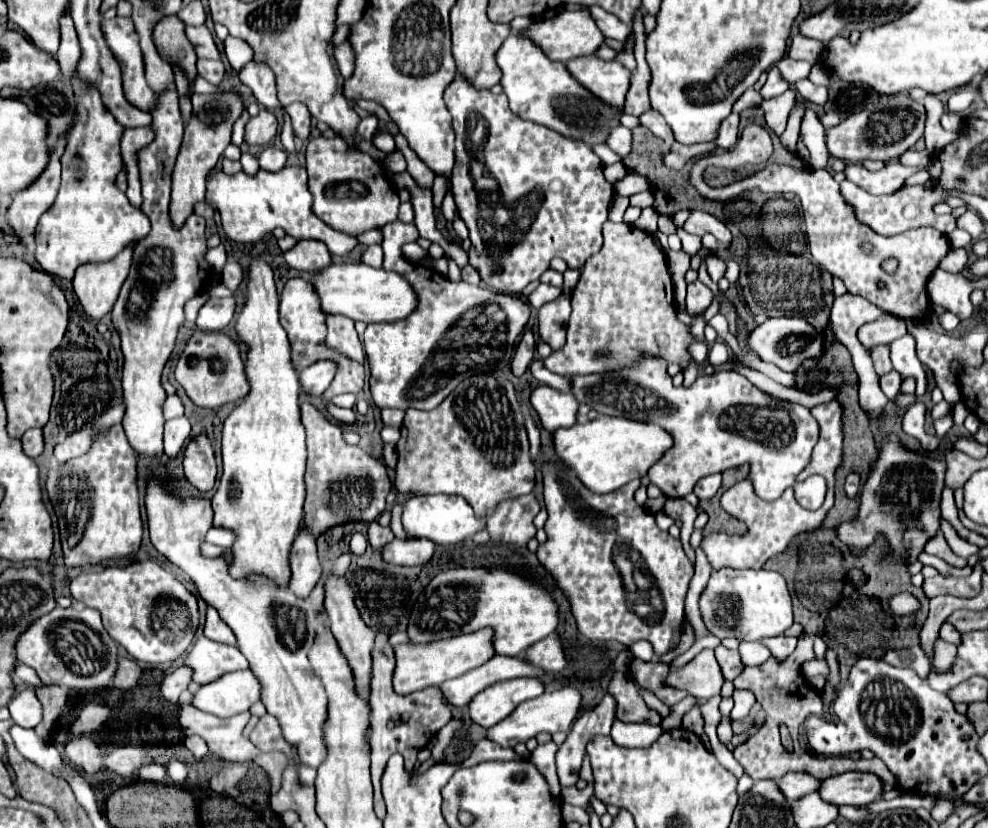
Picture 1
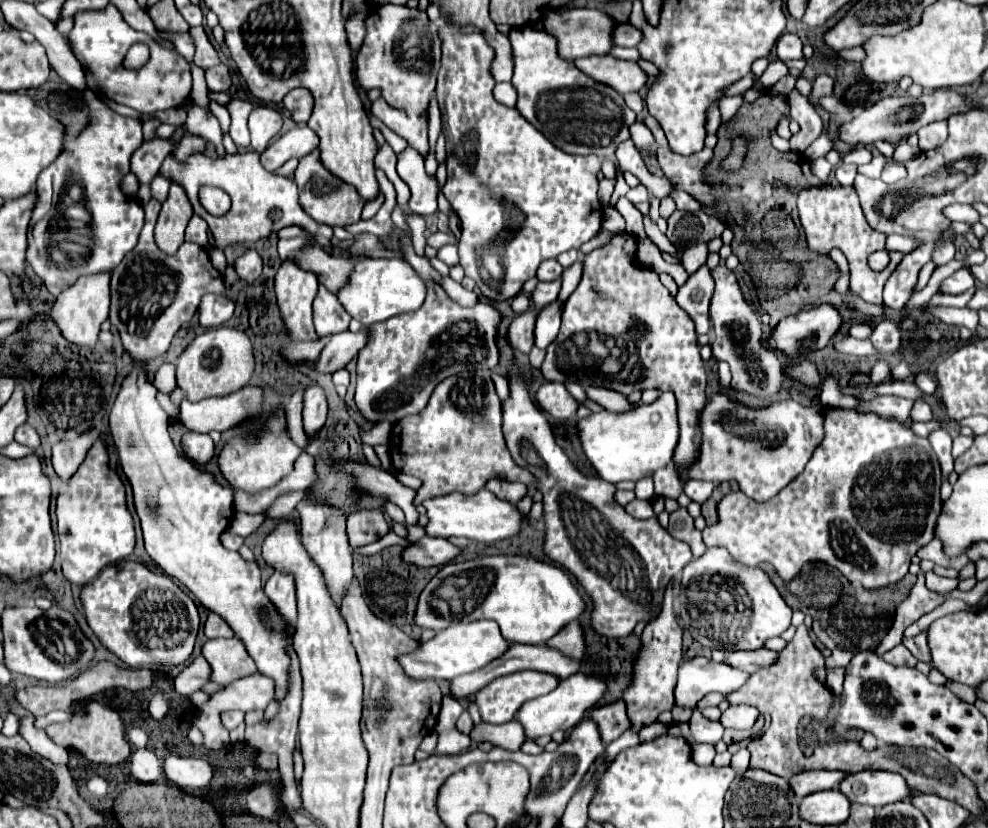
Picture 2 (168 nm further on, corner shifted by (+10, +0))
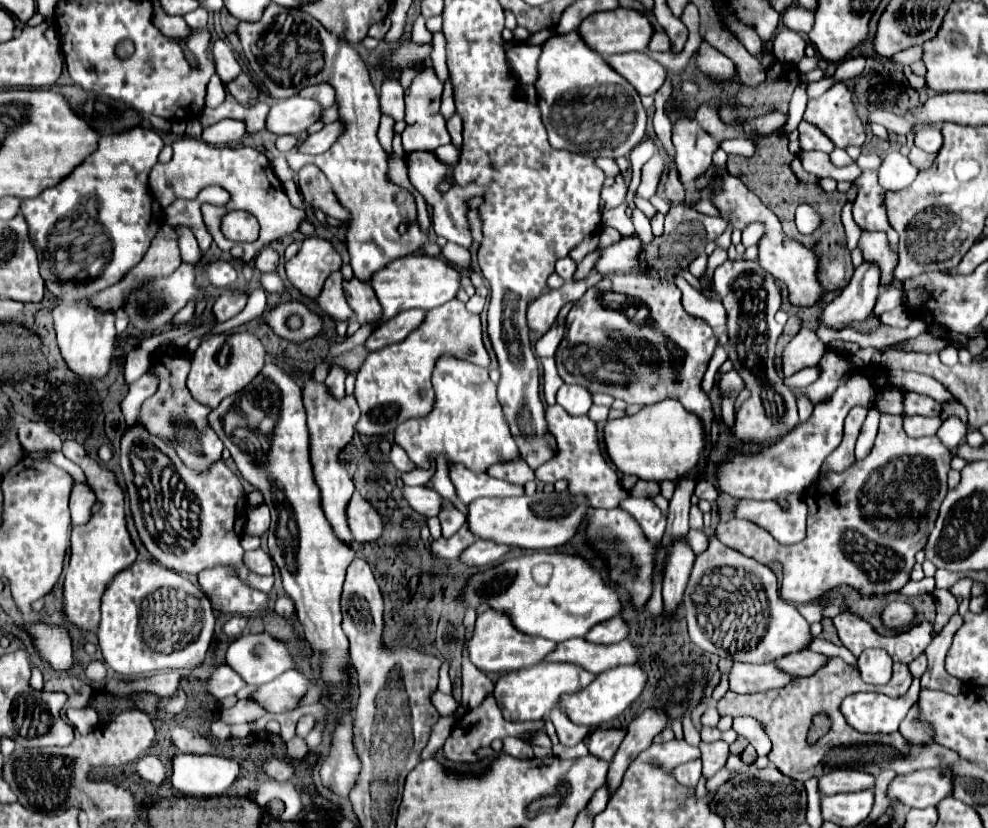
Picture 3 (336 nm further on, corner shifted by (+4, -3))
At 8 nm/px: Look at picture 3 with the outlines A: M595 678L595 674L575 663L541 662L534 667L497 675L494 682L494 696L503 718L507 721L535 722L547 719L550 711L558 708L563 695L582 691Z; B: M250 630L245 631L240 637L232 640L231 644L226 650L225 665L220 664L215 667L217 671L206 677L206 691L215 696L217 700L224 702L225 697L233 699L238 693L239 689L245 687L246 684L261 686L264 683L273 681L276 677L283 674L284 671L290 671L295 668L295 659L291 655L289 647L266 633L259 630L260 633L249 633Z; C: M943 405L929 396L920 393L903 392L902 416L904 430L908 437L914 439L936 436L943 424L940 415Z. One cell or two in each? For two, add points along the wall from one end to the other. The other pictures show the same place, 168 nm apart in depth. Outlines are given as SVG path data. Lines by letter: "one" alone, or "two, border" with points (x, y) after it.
A: one
B: two, border (226, 665), (237, 674), (245, 684)
C: two, border (934, 416), (914, 415), (903, 418)

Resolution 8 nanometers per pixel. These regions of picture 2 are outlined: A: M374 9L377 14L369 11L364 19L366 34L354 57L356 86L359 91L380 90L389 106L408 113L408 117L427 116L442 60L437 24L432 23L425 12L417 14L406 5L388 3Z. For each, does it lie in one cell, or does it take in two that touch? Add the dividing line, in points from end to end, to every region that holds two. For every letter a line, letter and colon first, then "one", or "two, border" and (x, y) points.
A: one

